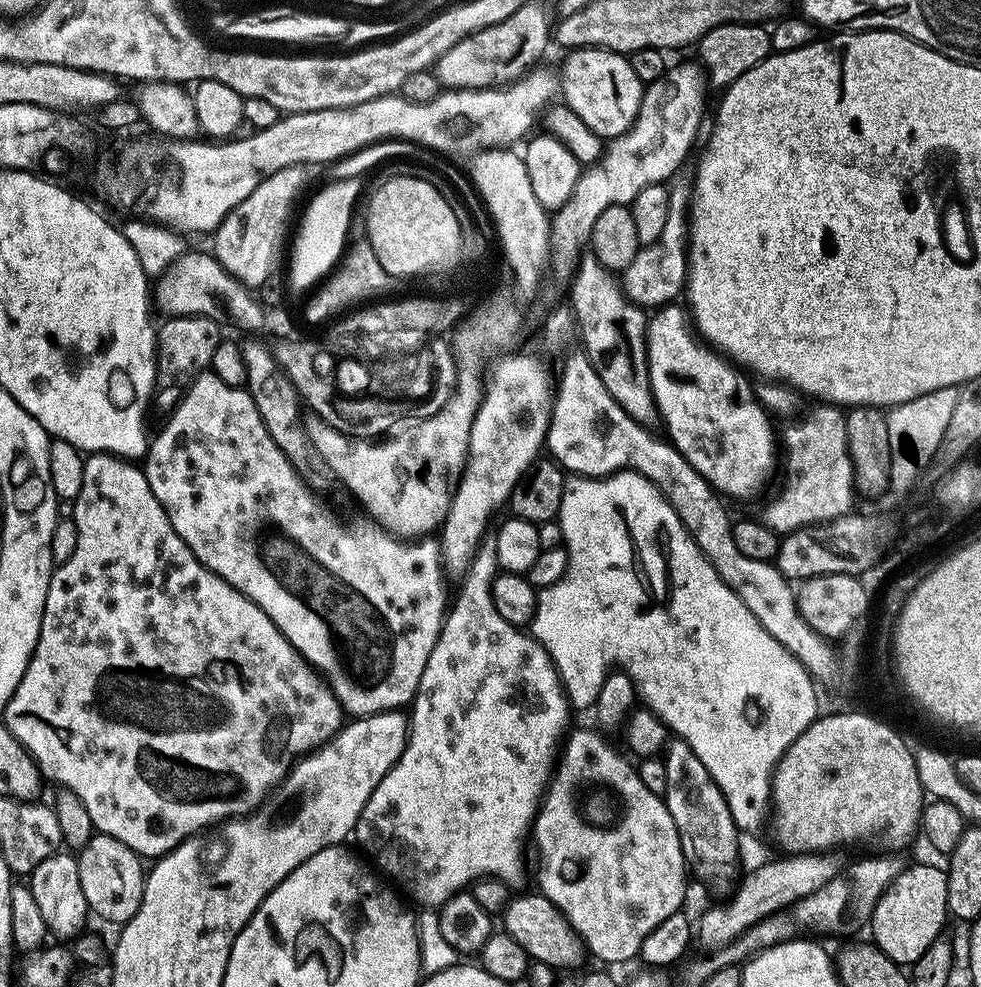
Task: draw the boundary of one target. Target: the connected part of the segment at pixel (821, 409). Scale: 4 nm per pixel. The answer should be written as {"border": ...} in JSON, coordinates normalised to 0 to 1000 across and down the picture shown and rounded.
{"border":[[[832,411],[828,419],[809,434],[797,438],[797,446],[803,449],[807,461],[807,495],[796,515],[781,524],[784,535],[796,541],[807,540],[824,532],[863,523],[870,518],[869,469],[864,464],[864,435],[862,421],[852,411]]]}

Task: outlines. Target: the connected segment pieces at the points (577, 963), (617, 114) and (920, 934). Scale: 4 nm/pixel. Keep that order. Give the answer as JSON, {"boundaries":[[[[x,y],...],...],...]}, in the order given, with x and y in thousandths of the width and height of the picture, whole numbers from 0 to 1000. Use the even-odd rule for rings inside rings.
{"boundaries":[[[[554,906],[519,911],[513,925],[513,943],[523,948],[538,964],[539,970],[547,977],[557,977],[564,983],[570,981],[591,981],[595,977],[597,955],[582,936]]],[[[589,49],[580,52],[576,57],[579,58],[571,69],[571,81],[569,77],[569,93],[575,96],[572,97],[574,104],[585,111],[585,116],[589,116],[589,120],[593,120],[593,124],[597,124],[597,128],[613,140],[633,138],[639,130],[643,130],[659,87],[652,82],[650,75],[646,75],[640,57],[634,53],[624,53],[621,49]]],[[[930,875],[923,878],[914,888],[909,891],[909,896],[895,910],[891,918],[891,926],[887,933],[889,939],[888,951],[894,960],[898,960],[901,966],[911,976],[918,979],[929,979],[948,963],[948,958],[954,952],[959,951],[962,935],[968,932],[966,922],[966,884],[961,878],[953,879],[950,875]]]]}

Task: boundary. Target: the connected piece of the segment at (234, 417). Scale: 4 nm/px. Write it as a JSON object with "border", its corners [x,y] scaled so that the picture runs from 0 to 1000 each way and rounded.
{"border":[[[209,375],[191,390],[190,396],[192,398],[185,403],[183,410],[176,415],[175,422],[167,430],[167,435],[160,442],[154,443],[149,465],[145,470],[147,483],[153,488],[153,496],[157,496],[157,505],[161,505],[161,509],[169,517],[186,549],[190,549],[192,556],[215,580],[225,584],[229,590],[264,614],[287,638],[290,644],[306,658],[327,682],[336,686],[339,700],[347,709],[347,716],[356,726],[370,727],[383,721],[398,721],[419,714],[428,698],[428,688],[434,679],[434,671],[449,646],[451,621],[454,619],[450,556],[440,551],[432,551],[429,555],[408,555],[409,550],[390,535],[378,533],[379,535],[373,536],[372,539],[354,535],[349,528],[343,527],[341,521],[332,512],[322,511],[321,505],[314,499],[313,492],[306,487],[307,479],[294,467],[294,461],[281,451],[279,444],[275,444],[263,419],[263,411],[252,392],[230,391],[226,383],[219,381],[215,375]]]}

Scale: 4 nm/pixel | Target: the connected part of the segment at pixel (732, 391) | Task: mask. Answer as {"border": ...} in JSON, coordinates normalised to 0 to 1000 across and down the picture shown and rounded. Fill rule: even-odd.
{"border":[[[677,310],[668,317],[669,321],[661,324],[661,382],[665,387],[665,398],[669,403],[672,420],[675,422],[675,430],[681,433],[685,440],[684,447],[687,453],[698,464],[699,468],[703,468],[703,472],[707,472],[707,476],[712,476],[712,480],[716,480],[716,484],[725,494],[729,494],[735,504],[743,505],[747,503],[750,507],[758,507],[761,503],[767,503],[770,498],[775,498],[787,486],[787,481],[791,478],[791,446],[793,450],[793,442],[787,439],[787,430],[784,418],[780,416],[778,410],[775,409],[769,400],[768,394],[762,394],[762,389],[756,382],[752,381],[741,368],[736,369],[730,362],[722,361],[707,345],[701,340],[700,334],[697,332],[696,326],[687,310]]]}

